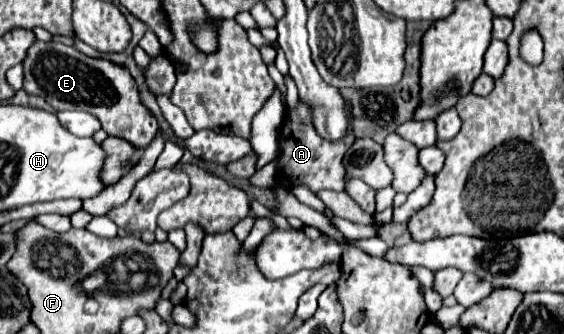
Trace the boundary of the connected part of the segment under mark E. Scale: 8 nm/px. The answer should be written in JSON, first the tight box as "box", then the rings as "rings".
{"box":[24,41,158,149],"rings":[[[36,41],[24,59],[24,91],[44,97],[58,111],[86,111],[100,119],[110,137],[120,137],[138,149],[146,149],[158,133],[158,121],[140,103],[138,87],[128,69],[106,59],[92,59],[62,43]]]}

